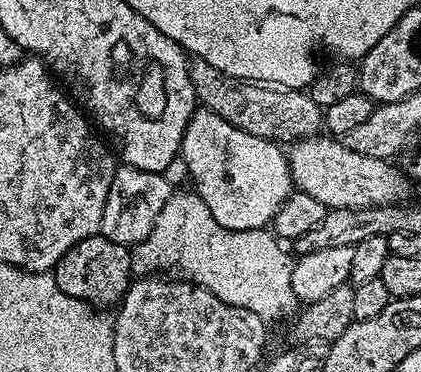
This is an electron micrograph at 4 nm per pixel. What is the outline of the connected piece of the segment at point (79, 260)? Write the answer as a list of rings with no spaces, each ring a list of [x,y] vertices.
[[[99,232],[68,248],[68,252],[64,252],[64,256],[60,256],[54,265],[52,273],[60,292],[95,308],[113,307],[121,303],[132,281],[130,256],[131,251],[121,241],[106,238]]]

